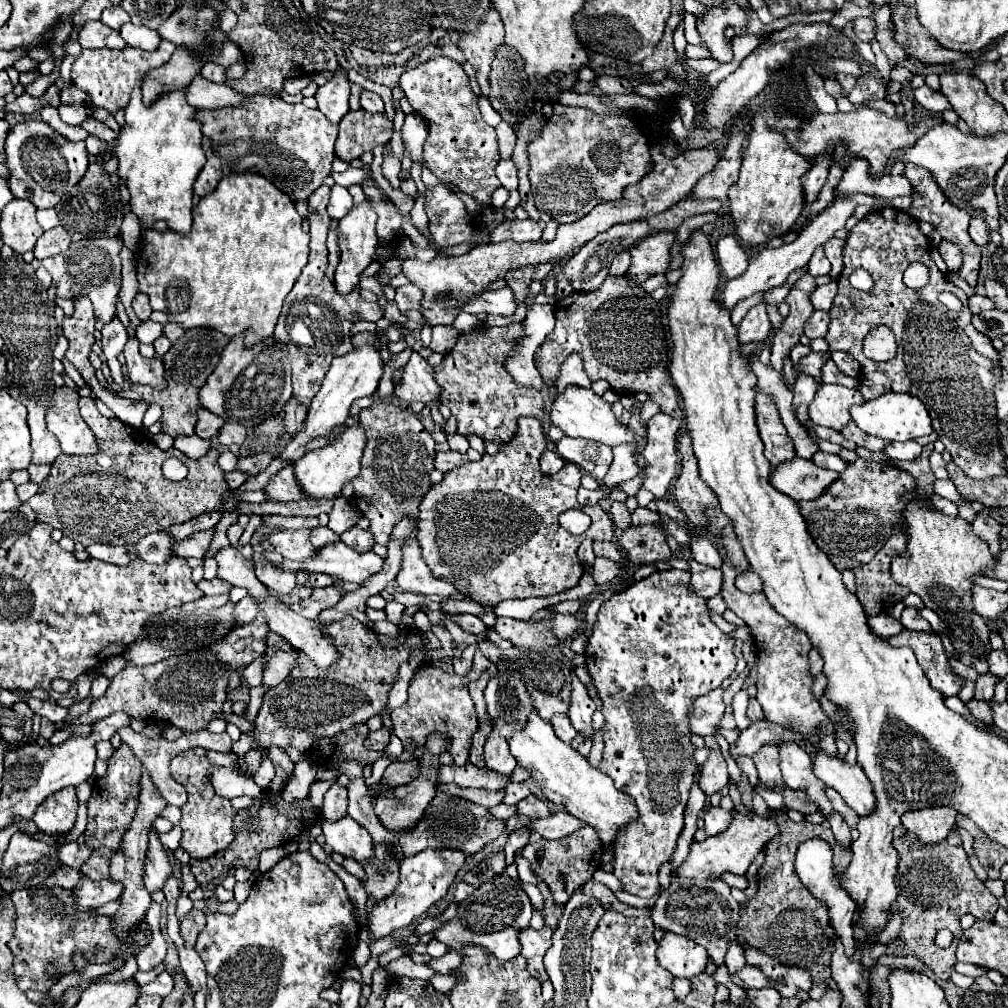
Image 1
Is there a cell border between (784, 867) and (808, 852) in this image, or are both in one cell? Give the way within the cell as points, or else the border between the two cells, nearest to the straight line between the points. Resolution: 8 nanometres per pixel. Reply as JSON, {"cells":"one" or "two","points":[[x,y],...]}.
{"cells":"two","points":[[814,896],[810,889],[799,879],[795,869],[796,852],[802,842],[814,838],[821,838],[828,842],[833,852],[833,867],[839,878]]}

